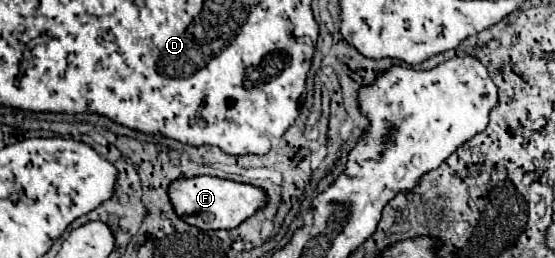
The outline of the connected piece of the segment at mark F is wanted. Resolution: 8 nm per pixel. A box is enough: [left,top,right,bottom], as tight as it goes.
[171,176,267,230]

